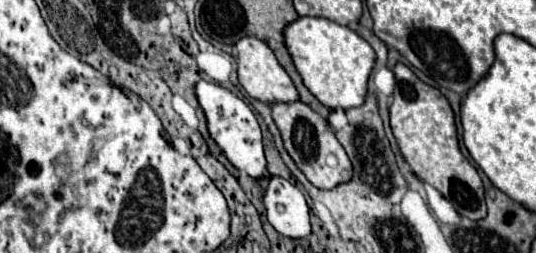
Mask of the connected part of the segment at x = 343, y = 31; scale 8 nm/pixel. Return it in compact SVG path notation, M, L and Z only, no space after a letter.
M299 17L285 29L285 43L305 87L329 109L361 107L367 97L369 73L375 65L373 47L353 29L323 17Z

